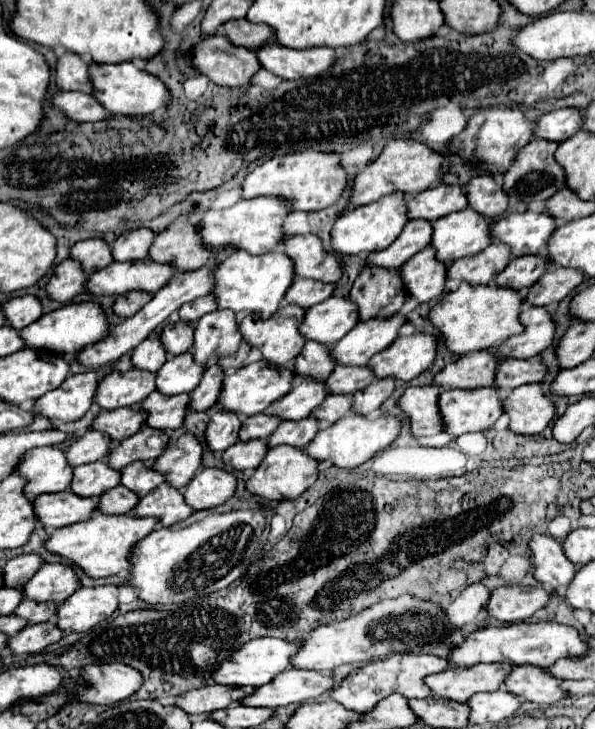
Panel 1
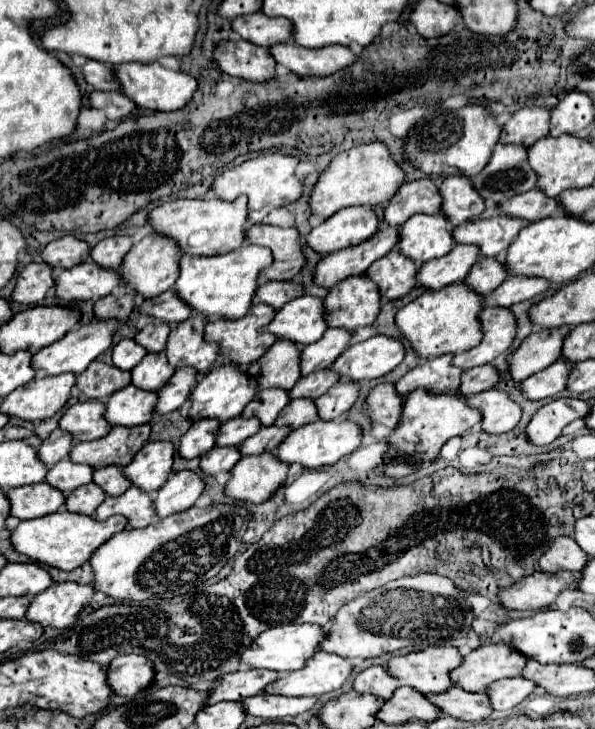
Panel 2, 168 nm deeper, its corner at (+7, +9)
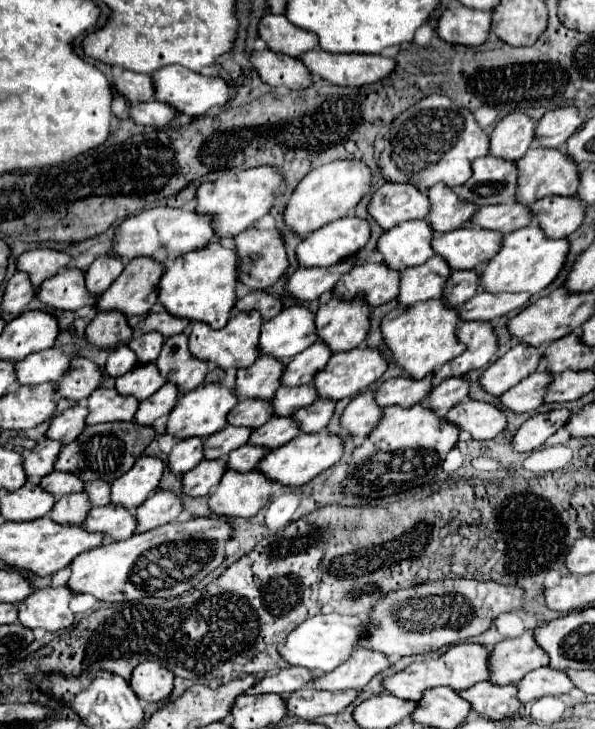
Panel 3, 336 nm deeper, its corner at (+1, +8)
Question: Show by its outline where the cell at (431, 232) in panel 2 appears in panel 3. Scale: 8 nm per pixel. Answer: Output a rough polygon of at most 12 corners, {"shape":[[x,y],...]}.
{"shape":[[405,221],[379,237],[385,263],[403,271],[435,255],[427,221]]}

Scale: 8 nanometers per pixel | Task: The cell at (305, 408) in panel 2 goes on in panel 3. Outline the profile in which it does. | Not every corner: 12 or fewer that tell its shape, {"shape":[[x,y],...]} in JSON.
{"shape":[[291,415],[273,417],[253,431],[249,443],[269,449],[301,433]]}

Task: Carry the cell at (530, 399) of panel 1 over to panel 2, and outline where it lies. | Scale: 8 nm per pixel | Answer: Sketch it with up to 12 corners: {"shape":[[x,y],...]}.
{"shape":[[501,390],[467,398],[487,434],[509,432],[521,408]]}

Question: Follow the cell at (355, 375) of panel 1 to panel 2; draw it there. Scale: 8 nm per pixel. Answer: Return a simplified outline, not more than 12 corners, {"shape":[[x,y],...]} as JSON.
{"shape":[[331,368],[299,378],[289,390],[291,400],[325,394],[335,382]]}

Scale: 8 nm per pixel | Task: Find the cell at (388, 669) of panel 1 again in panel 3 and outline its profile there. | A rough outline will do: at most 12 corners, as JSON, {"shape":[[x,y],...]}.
{"shape":[[453,645],[385,677],[383,689],[419,701],[425,689],[463,691],[487,679],[487,649]]}

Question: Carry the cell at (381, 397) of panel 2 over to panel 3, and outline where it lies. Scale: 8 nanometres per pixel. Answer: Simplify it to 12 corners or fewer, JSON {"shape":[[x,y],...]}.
{"shape":[[363,391],[345,407],[341,425],[355,437],[379,425],[383,407],[375,391]]}

